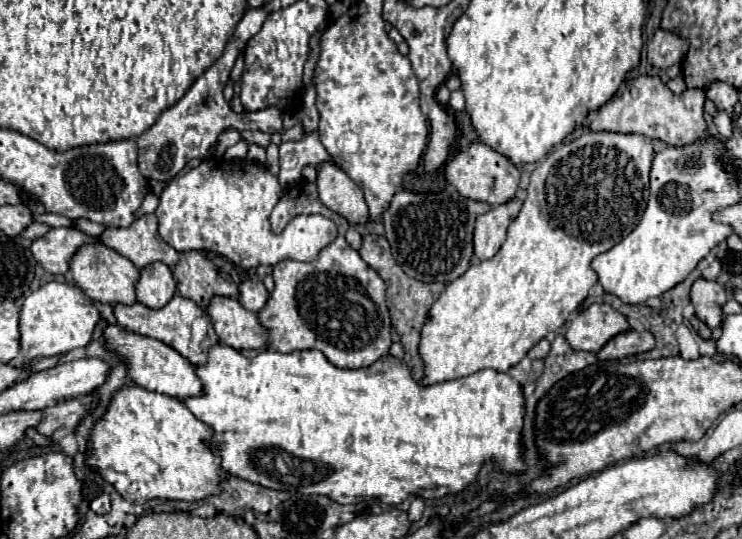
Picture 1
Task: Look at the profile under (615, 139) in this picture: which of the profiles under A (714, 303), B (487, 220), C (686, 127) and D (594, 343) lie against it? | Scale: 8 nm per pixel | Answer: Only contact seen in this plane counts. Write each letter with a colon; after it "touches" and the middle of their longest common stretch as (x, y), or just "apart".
A: apart
B: touches (505, 236)
C: touches (622, 132)
D: touches (572, 316)

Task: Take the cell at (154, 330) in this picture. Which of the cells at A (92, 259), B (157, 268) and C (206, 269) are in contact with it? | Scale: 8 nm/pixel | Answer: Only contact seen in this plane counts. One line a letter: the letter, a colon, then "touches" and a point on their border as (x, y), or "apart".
A: touches (125, 304)
B: touches (157, 308)
C: touches (191, 299)

